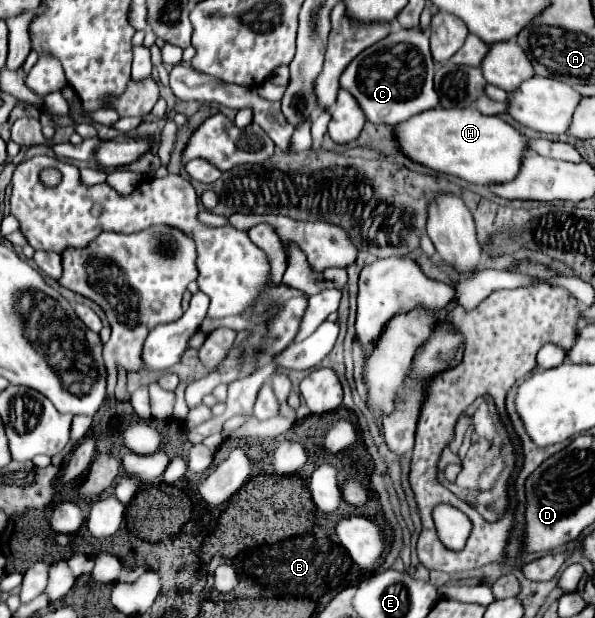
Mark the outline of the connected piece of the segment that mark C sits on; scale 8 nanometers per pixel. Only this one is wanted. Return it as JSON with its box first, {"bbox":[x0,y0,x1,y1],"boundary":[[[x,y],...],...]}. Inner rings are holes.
{"bbox":[342,29,436,125],"boundary":[[[394,29],[382,41],[374,43],[366,51],[362,51],[342,73],[342,89],[354,93],[358,103],[362,105],[366,119],[372,123],[390,123],[398,125],[418,115],[430,107],[436,107],[436,91],[434,91],[434,59],[430,51],[430,33],[424,29]]]}

